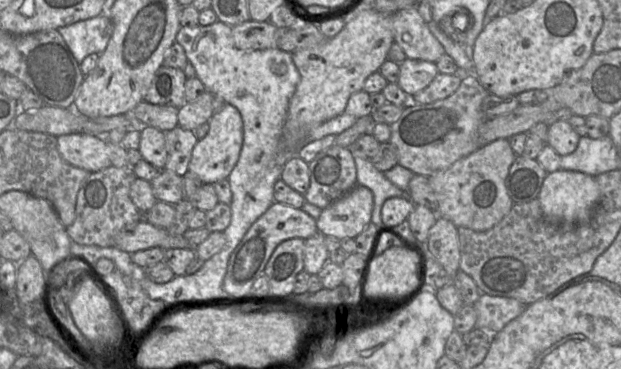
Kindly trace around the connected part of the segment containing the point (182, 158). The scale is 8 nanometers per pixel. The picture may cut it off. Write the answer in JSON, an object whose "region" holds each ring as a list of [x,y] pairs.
{"region":[[[180,126],[163,132],[168,153],[164,169],[184,176],[188,172],[192,150],[198,139],[191,130],[183,129]]]}

